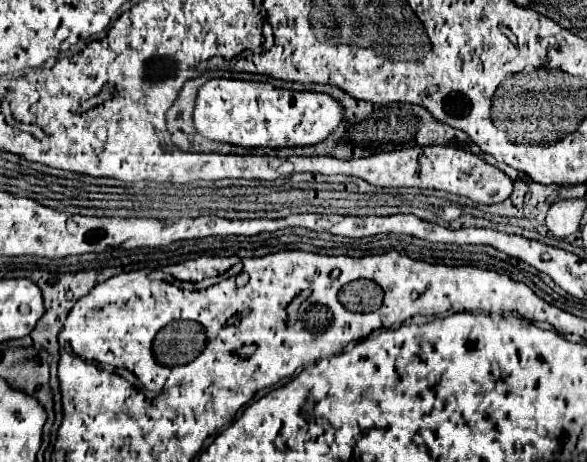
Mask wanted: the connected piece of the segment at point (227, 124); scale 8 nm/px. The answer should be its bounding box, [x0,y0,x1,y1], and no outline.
[194,79,344,147]

